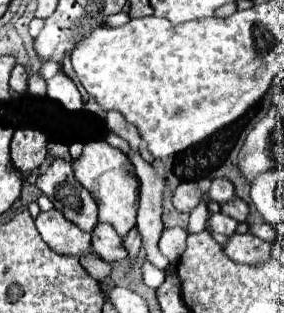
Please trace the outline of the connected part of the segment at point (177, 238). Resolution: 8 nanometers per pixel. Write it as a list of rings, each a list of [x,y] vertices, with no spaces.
[[[167,228],[161,234],[159,250],[169,262],[175,264],[181,258],[181,252],[185,252],[185,240],[187,240],[187,232],[183,228]]]

